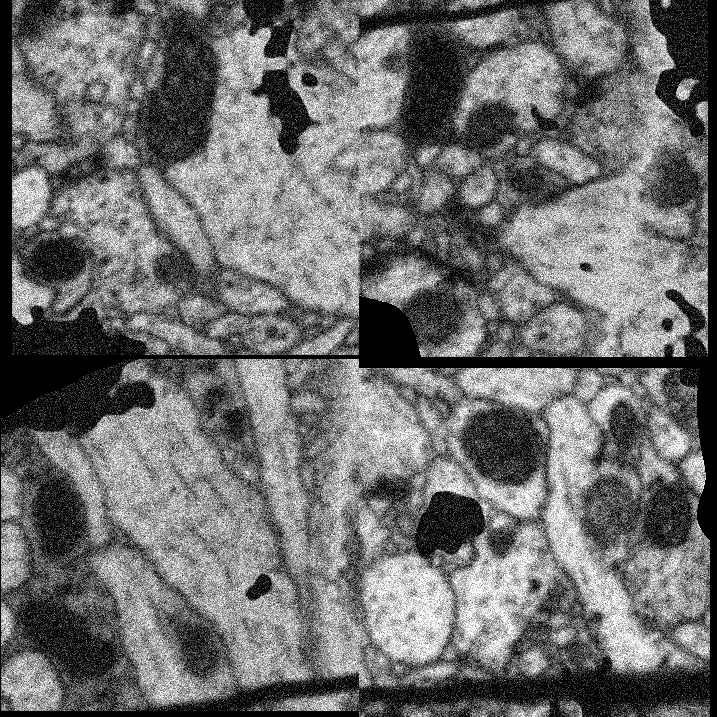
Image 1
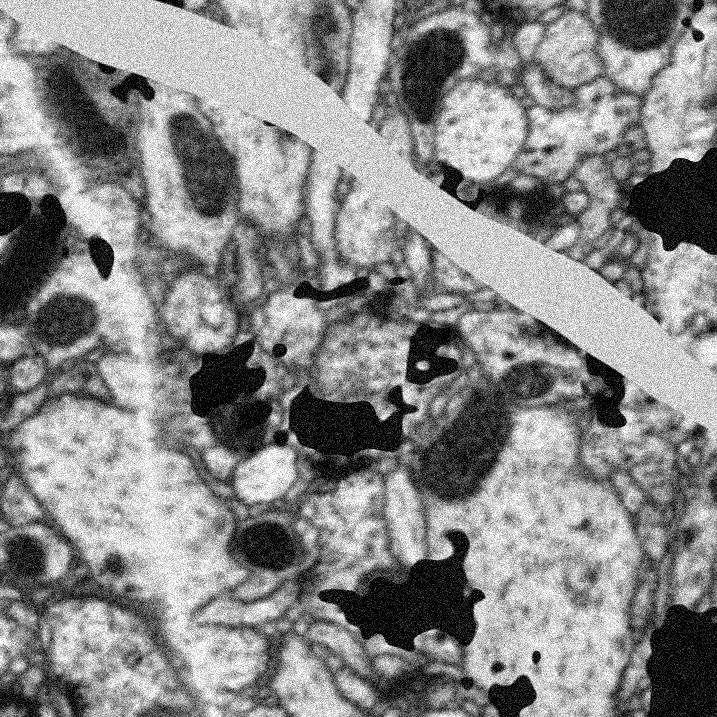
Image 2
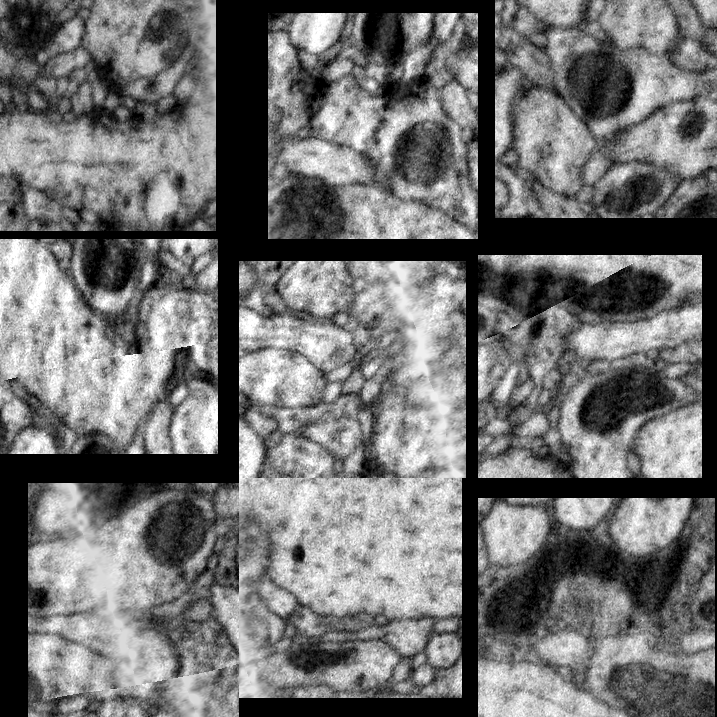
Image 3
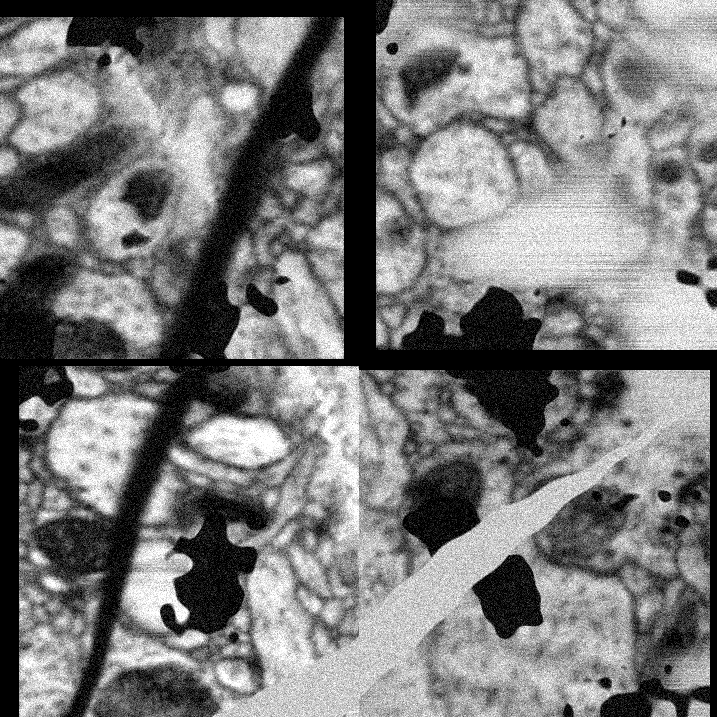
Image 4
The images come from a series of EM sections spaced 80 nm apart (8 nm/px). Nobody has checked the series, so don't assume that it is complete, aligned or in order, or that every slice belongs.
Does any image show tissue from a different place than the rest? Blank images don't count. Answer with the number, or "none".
none

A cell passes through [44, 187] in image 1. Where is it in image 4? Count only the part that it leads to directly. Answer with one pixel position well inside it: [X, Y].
[239, 442]

